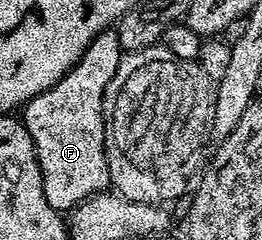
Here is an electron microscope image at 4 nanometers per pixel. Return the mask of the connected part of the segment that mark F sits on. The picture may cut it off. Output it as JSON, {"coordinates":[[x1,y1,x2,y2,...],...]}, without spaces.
{"coordinates":[[117,31,101,32,56,86,44,90,44,94,36,94,36,98,21,109,20,119,28,134,32,134,36,158,40,162,44,198,48,198,52,210,69,214,79,204,111,187,104,146,102,99,123,55]]}

